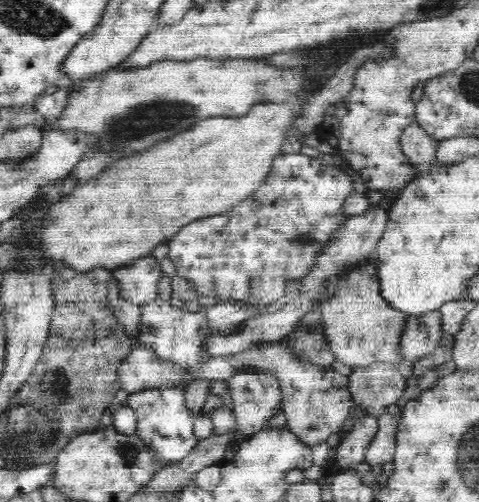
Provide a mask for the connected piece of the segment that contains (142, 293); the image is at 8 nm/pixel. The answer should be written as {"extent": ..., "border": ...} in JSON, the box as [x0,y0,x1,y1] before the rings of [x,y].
{"extent":[109,253,160,308],"border":[[[151,253],[109,272],[121,301],[143,308],[159,300],[160,261]]]}

